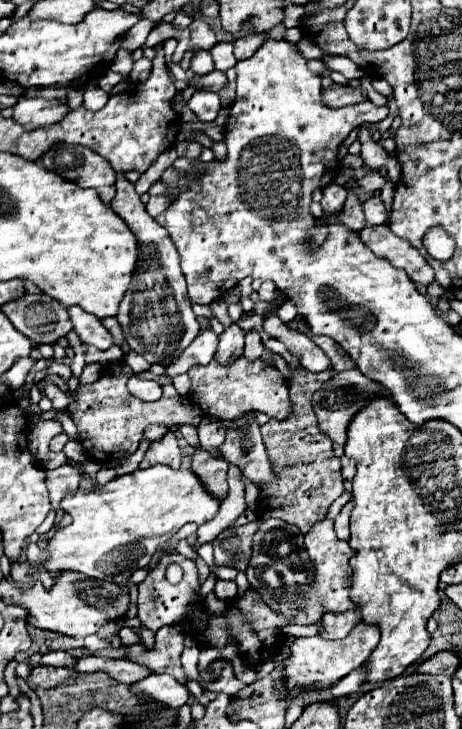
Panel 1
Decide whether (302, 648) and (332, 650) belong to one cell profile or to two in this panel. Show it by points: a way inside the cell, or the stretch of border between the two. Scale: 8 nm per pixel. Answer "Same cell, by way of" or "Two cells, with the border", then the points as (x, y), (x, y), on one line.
Same cell, by way of (317, 644)

